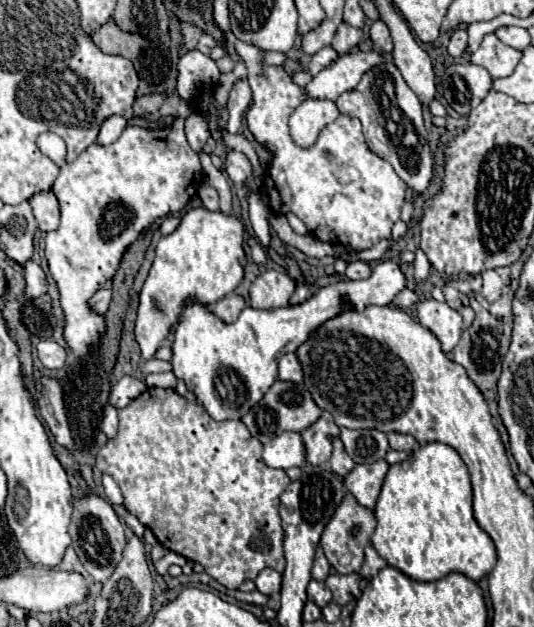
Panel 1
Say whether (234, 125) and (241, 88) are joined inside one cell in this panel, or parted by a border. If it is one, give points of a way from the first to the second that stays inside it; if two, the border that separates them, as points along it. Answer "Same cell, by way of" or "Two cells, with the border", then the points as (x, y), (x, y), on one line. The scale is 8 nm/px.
Same cell, by way of (240, 108)

